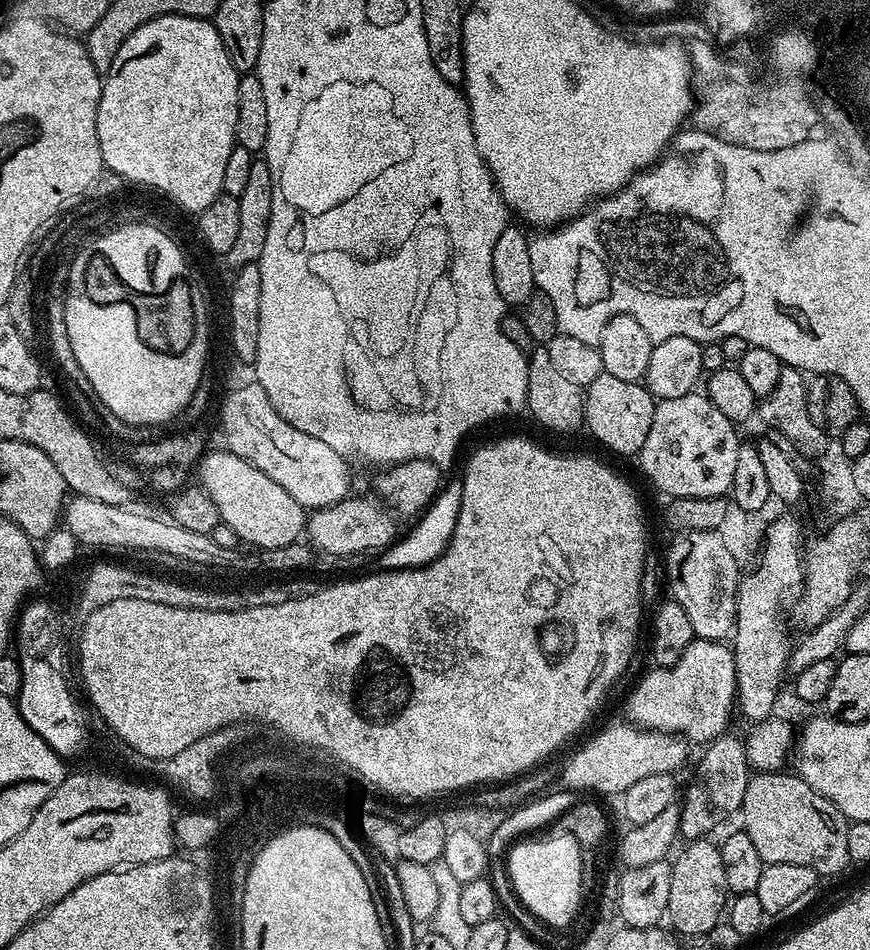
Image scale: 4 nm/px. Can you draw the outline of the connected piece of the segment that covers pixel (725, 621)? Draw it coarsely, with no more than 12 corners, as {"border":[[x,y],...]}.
{"border":[[719,531],[681,532],[664,556],[698,640],[736,626],[738,558]]}

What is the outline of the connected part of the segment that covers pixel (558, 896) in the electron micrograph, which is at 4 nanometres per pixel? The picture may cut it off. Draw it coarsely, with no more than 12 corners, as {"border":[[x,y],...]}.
{"border":[[556,830],[512,845],[521,904],[564,930],[580,908],[583,855]]}

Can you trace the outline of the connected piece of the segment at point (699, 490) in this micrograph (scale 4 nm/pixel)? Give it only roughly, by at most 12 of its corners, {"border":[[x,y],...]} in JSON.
{"border":[[707,395],[657,403],[643,474],[668,498],[732,488],[741,437]]}

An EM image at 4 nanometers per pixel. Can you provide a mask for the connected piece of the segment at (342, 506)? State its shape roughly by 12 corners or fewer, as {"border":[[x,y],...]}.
{"border":[[355,496],[307,517],[306,540],[328,556],[376,554],[397,517]]}

